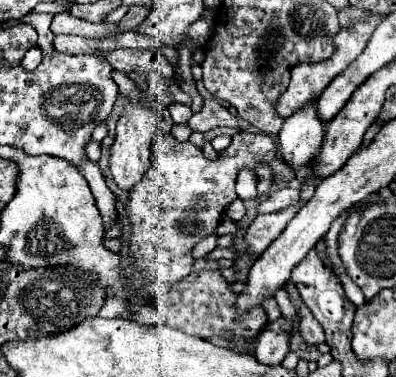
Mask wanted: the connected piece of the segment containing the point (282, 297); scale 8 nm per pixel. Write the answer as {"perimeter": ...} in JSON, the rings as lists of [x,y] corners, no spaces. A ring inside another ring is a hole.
{"perimeter":[[[282,288],[276,292],[274,298],[280,308],[281,315],[292,319],[292,327],[293,331],[295,331],[298,326],[296,321],[296,310],[290,301],[288,293]]]}

